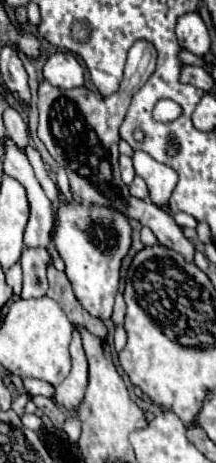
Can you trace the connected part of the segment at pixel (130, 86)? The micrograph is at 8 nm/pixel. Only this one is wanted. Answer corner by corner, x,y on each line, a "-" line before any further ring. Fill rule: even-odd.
136,41
128,51
124,76
119,86
120,93
114,93
109,97
102,98
99,92
88,91
86,87
68,91
58,87
46,87
46,81
42,81
38,89
38,113
40,113
38,135
48,147
50,155
58,161
58,165
66,169
70,189
78,199
124,211
128,219
136,219
142,225
150,227
158,237
160,245
178,251
180,255
184,255
186,261
192,263
196,249
182,235
182,229
162,207
132,197
128,193
128,187
122,183
118,169
118,143
120,143
118,129
124,121
124,115
128,111
134,93
152,75
154,59
156,49
148,41

